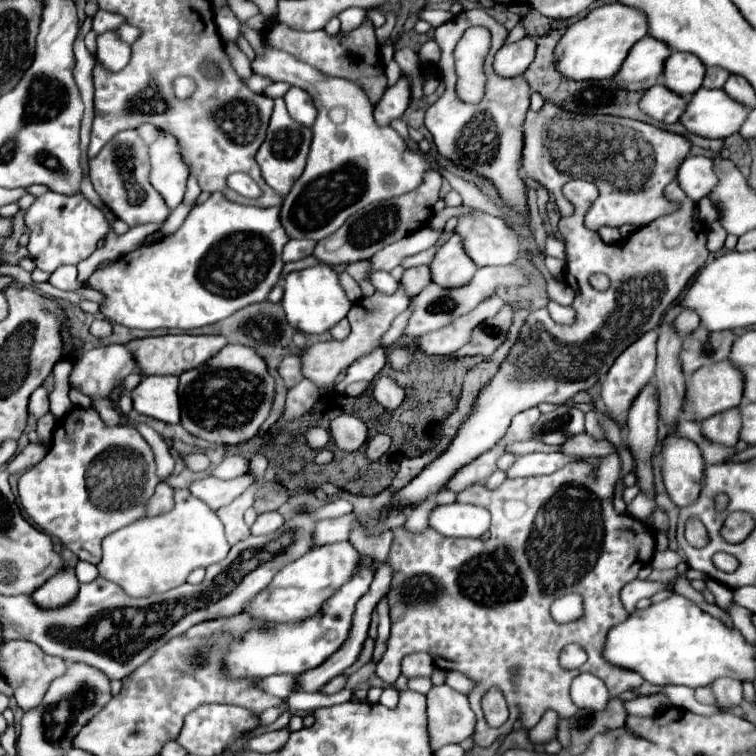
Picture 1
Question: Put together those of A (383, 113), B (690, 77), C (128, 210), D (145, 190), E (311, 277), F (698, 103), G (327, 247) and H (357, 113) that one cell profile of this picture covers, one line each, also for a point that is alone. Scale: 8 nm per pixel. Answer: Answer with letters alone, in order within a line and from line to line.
A
B
C D
E
F
G
H

